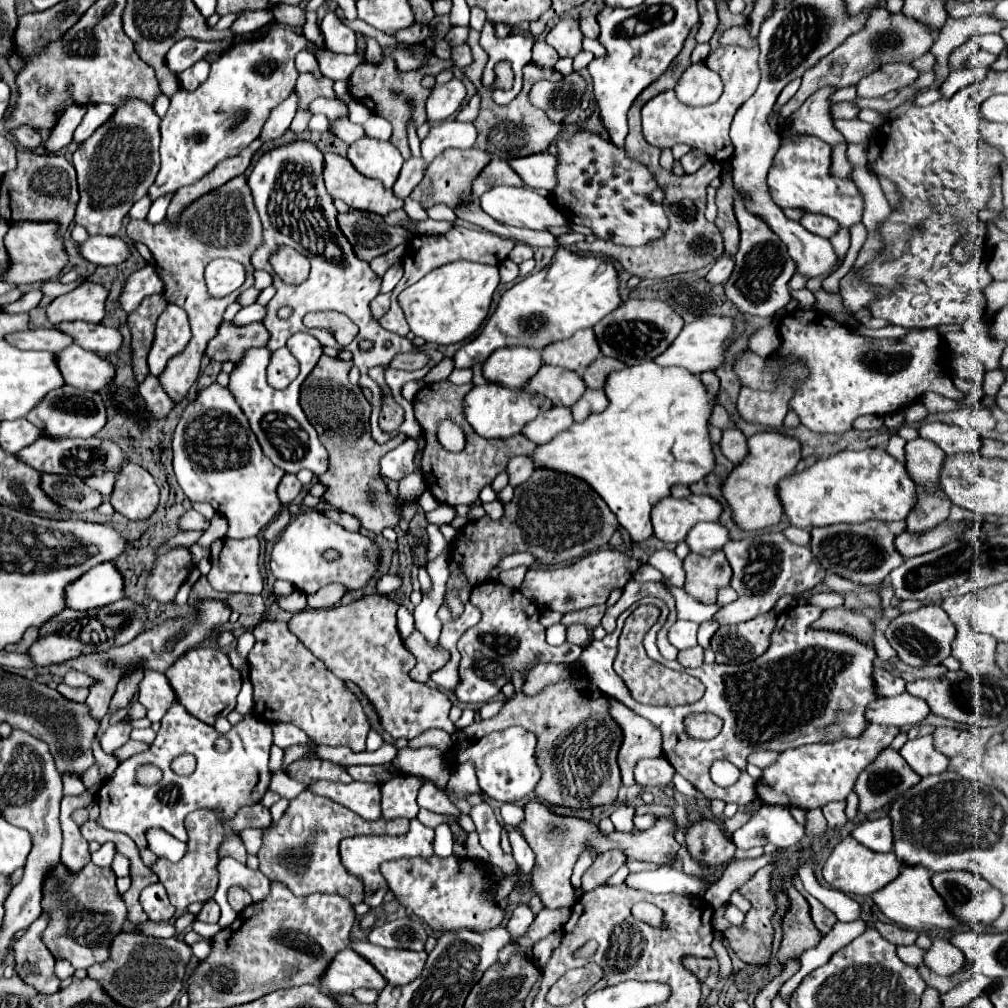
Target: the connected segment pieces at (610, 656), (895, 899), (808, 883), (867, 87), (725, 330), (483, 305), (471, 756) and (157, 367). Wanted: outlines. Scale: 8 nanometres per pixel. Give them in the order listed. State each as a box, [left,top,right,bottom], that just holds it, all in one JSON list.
[[581,597,879,807],[873,865,967,931],[797,859,861,921],[857,63,921,97],[655,315,735,373],[399,261,499,345],[455,727,541,803],[149,305,191,375]]

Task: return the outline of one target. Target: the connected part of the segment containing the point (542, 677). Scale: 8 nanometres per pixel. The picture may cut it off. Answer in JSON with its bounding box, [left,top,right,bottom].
[523,665,569,695]

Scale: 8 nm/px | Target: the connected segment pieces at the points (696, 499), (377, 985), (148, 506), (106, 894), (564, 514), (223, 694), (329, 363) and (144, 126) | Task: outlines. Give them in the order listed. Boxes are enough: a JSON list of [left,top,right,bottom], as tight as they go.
[[651,495,721,543],[321,949,387,995],[111,463,159,521],[43,863,127,969],[449,467,617,583],[165,647,241,725],[301,355,405,534],[73,99,159,235]]

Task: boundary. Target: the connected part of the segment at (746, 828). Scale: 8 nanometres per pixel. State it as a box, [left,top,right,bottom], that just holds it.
[733,805,803,849]

